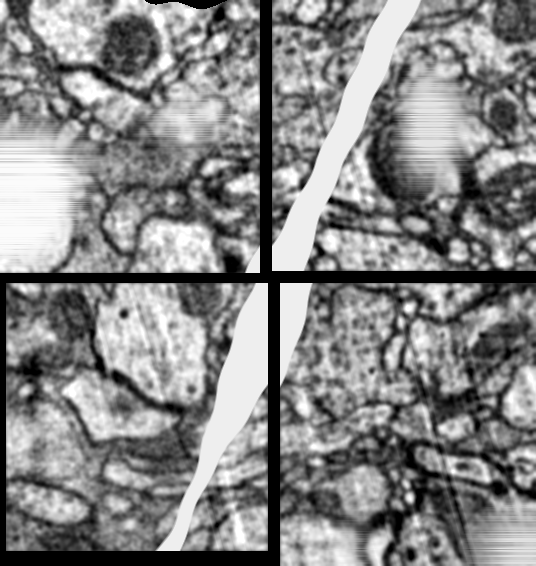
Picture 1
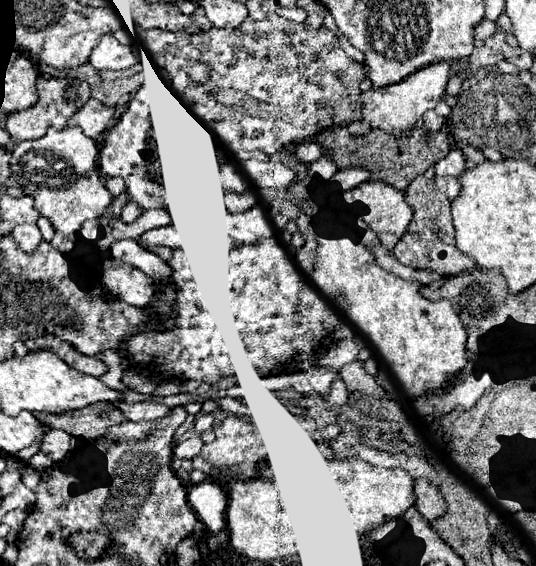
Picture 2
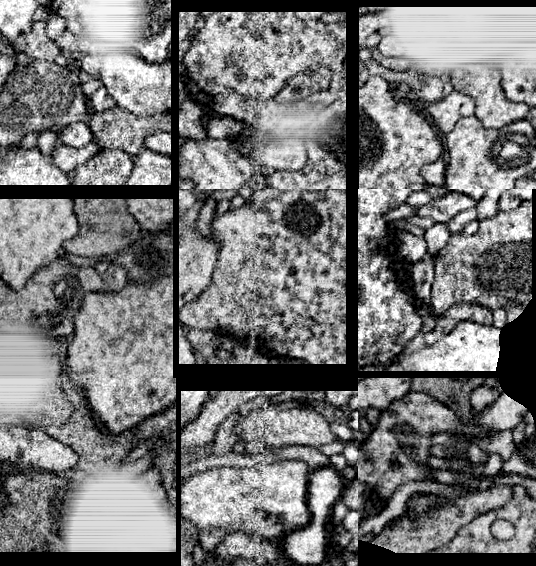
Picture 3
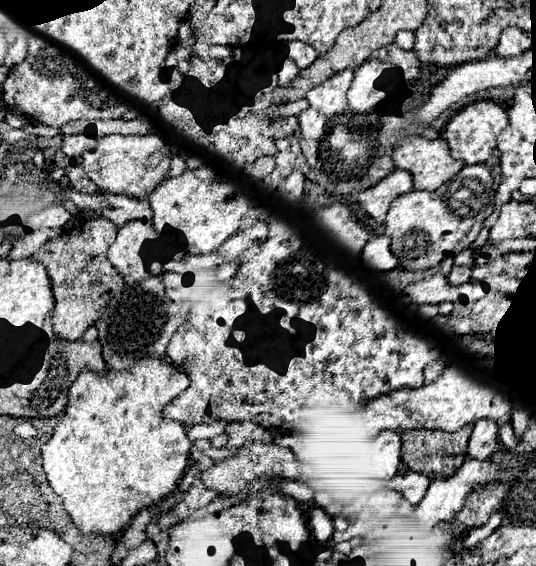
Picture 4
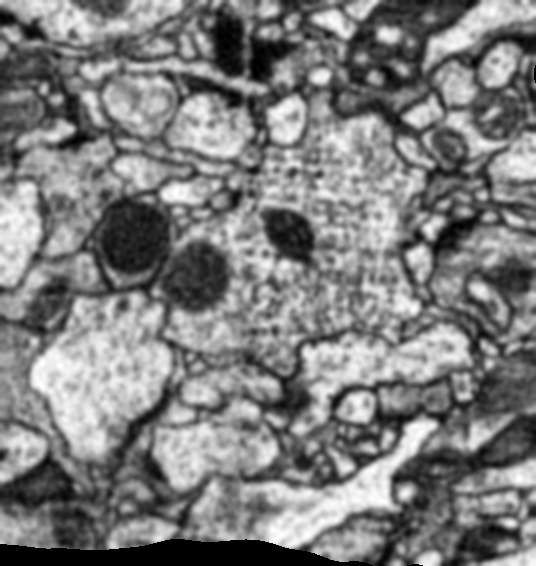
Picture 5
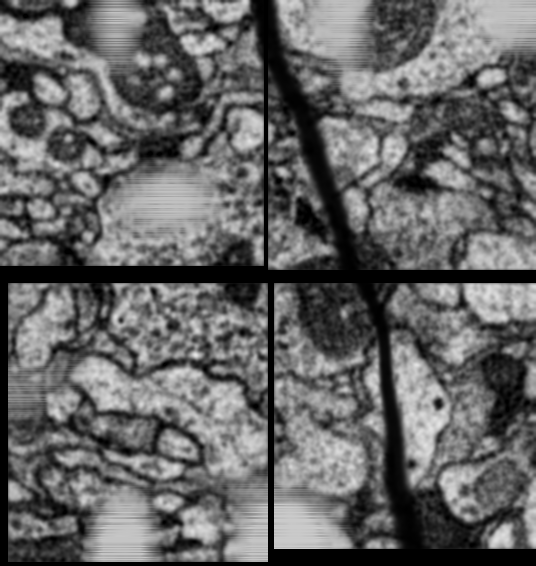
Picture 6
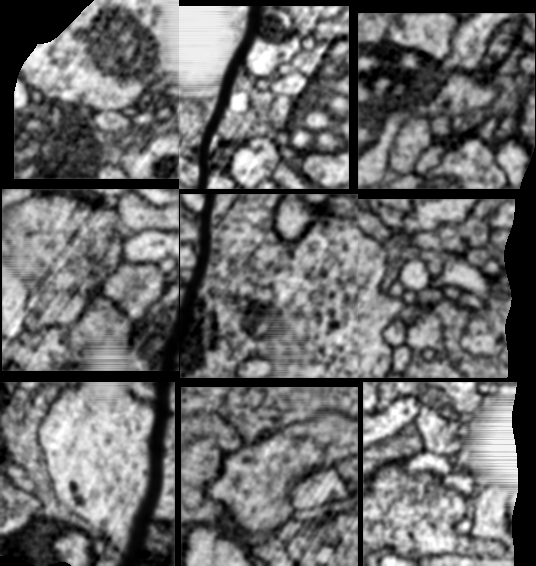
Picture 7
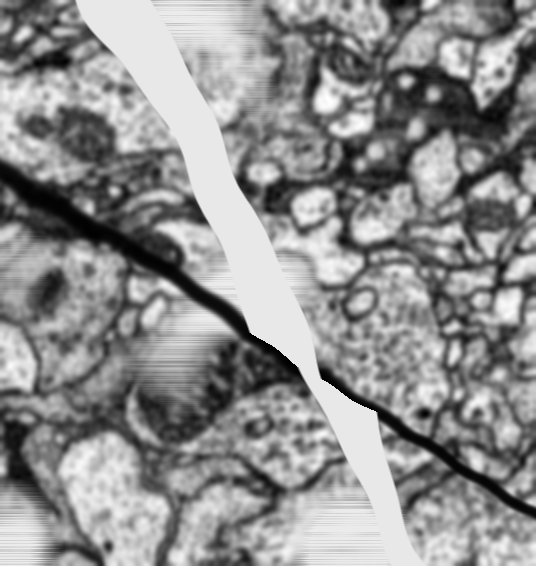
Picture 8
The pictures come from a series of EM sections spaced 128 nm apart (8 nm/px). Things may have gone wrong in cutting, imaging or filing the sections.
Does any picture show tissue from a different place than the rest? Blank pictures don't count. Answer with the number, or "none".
none

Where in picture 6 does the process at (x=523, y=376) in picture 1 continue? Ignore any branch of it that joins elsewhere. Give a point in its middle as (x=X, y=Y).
(x=236, y=443)

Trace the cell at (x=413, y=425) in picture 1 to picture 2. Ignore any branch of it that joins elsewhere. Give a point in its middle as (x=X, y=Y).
(x=123, y=485)

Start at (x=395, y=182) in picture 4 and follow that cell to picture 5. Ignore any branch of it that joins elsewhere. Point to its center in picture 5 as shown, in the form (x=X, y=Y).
(x=422, y=115)

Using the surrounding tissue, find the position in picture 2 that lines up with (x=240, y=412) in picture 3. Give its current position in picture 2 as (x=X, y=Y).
(x=342, y=402)

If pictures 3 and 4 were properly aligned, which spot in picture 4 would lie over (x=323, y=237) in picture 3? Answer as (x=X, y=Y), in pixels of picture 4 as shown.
(x=325, y=287)

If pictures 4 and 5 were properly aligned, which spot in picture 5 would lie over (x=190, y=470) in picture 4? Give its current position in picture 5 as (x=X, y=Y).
(x=180, y=387)

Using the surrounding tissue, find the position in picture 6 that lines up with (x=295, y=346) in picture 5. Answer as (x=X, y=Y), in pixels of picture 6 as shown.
(x=239, y=375)

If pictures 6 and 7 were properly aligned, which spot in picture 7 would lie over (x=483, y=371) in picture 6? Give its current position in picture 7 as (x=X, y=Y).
(x=0, y=395)

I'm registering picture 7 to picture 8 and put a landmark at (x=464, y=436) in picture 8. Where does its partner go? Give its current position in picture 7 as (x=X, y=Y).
(x=413, y=401)

